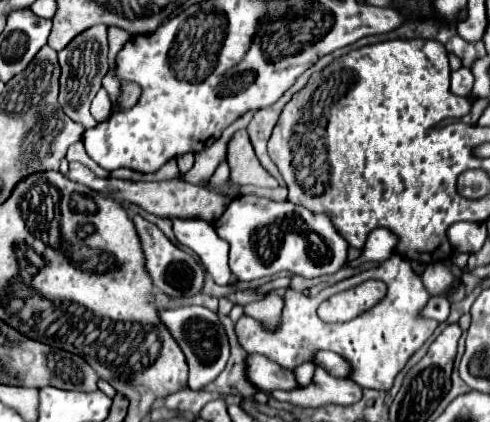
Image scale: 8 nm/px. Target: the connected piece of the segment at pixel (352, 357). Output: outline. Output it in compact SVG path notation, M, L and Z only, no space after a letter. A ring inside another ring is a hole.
M395 254L389 260L385 260L381 266L365 270L353 278L341 280L321 290L313 298L295 290L287 290L285 308L281 312L279 326L275 330L267 330L259 320L251 316L241 316L239 322L235 324L235 330L237 330L241 346L249 354L263 354L285 368L295 368L295 364L301 364L301 360L309 360L315 350L331 350L343 356L351 364L351 380L359 386L389 391L389 388L393 386L395 376L403 370L411 354L419 350L423 342L437 328L435 320L425 320L419 316L419 310L427 300L429 300L429 292L425 290L419 274L413 272L411 262L405 256ZM371 278L383 280L387 284L387 296L375 308L343 324L325 324L323 320L319 320L317 316L319 302L323 302L325 298L333 294L359 286L361 282L371 280Z

